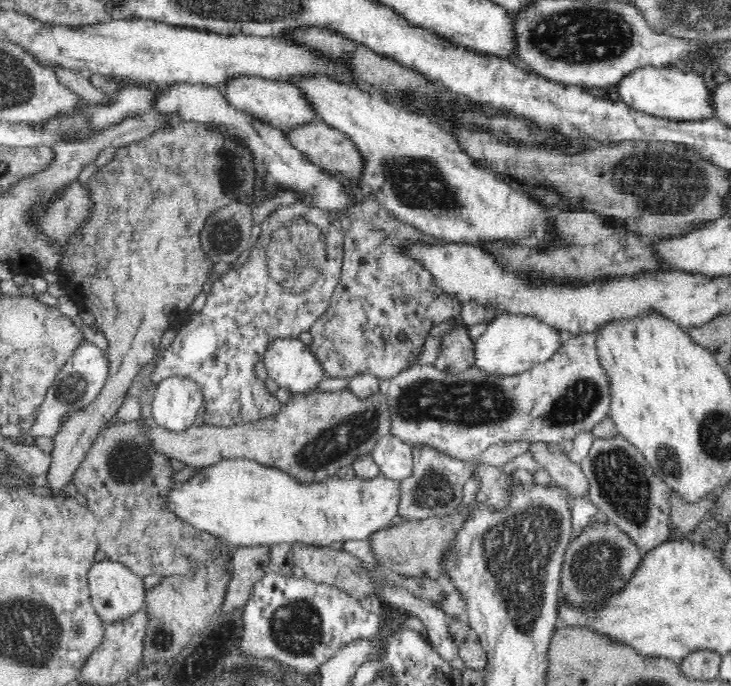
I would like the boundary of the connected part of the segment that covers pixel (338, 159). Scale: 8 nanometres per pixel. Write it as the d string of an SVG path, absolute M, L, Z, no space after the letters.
M319 118L304 121L301 125L290 127L284 132L290 144L304 153L310 162L330 171L334 176L341 174L344 177L359 181L363 160L355 144L343 133L330 128Z

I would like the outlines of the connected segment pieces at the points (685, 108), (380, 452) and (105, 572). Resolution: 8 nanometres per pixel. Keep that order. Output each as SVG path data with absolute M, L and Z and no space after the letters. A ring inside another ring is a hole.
M644 66L634 70L618 81L612 88L613 99L620 100L635 111L662 117L671 121L700 120L712 118L709 103L709 89L698 70L684 66L654 67Z
M387 434L376 441L370 453L380 474L402 481L412 470L411 450L410 443L392 434Z
M115 559L94 561L87 572L87 583L89 584L92 605L104 623L132 614L145 604L144 594L147 590L144 588L142 577Z

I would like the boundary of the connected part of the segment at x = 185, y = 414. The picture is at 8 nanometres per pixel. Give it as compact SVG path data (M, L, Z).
M188 377L165 378L151 394L153 423L171 431L192 426L202 408L202 391Z

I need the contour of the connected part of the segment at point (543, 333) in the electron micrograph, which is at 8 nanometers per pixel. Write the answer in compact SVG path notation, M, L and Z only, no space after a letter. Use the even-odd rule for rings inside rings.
M497 313L487 330L476 340L475 366L490 373L513 375L548 362L563 348L565 335L539 318L518 314Z

